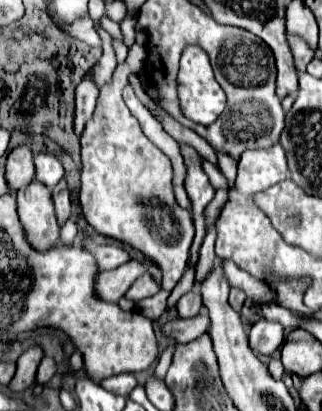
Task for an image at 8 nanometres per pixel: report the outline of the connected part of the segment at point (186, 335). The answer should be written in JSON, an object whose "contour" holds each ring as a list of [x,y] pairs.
{"contour":[[[197,315],[191,319],[171,319],[163,325],[163,333],[173,337],[177,343],[189,343],[197,337],[201,337],[203,333],[209,331],[209,317],[207,315]]]}

